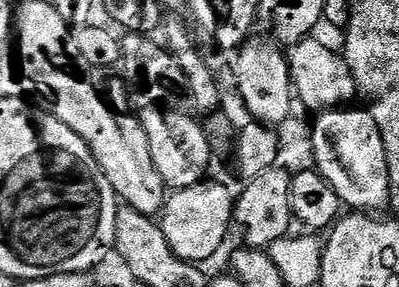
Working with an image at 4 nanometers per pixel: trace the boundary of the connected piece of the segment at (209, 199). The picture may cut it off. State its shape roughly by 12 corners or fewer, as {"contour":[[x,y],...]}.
{"contour":[[212,179],[170,192],[159,224],[192,263],[220,251],[235,193]]}

